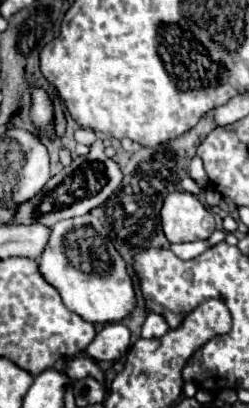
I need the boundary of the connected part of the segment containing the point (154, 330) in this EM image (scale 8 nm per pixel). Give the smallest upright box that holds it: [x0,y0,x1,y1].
[141,313,167,339]

